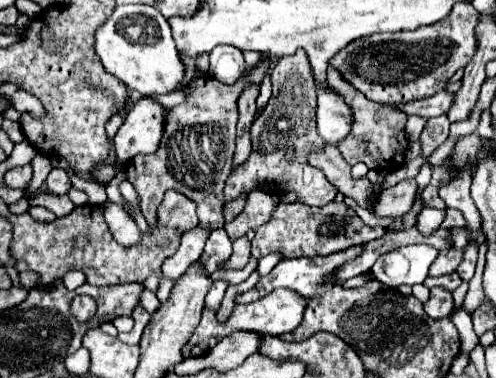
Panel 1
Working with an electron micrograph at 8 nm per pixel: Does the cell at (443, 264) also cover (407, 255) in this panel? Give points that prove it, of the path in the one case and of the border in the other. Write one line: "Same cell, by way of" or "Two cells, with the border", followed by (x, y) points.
Two cells, with the border (429, 275), (430, 266), (432, 265), (432, 262), (434, 262), (434, 260), (438, 257), (439, 251)

